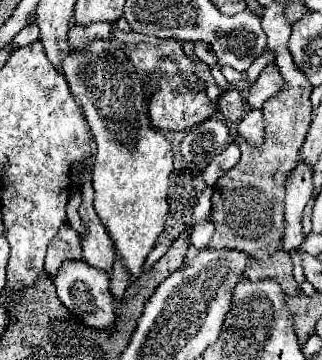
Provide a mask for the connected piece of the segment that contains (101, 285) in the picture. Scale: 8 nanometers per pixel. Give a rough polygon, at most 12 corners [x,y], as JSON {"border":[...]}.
{"border":[[66,260],[54,284],[62,304],[98,330],[116,320],[108,276]]}

